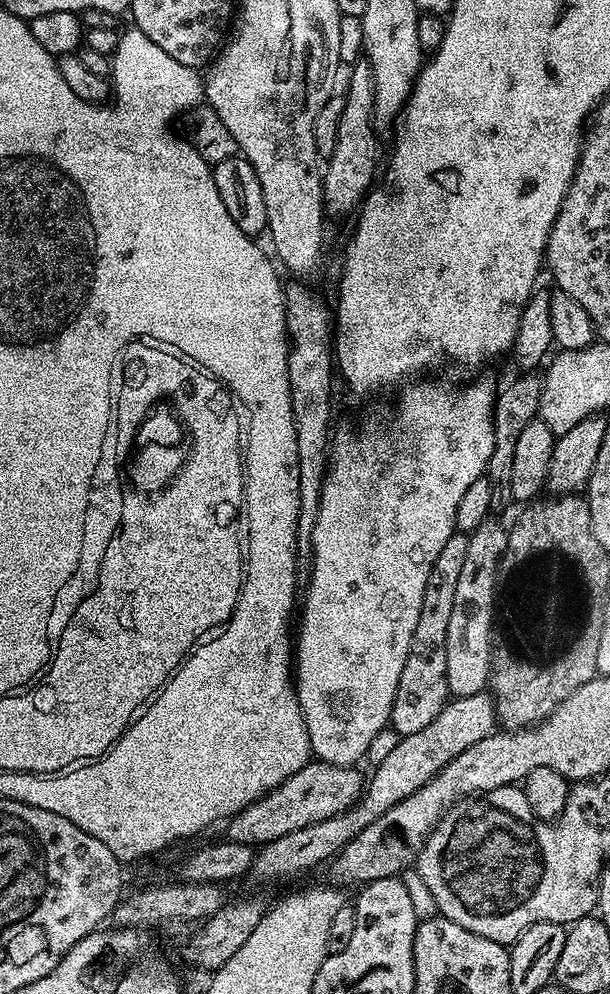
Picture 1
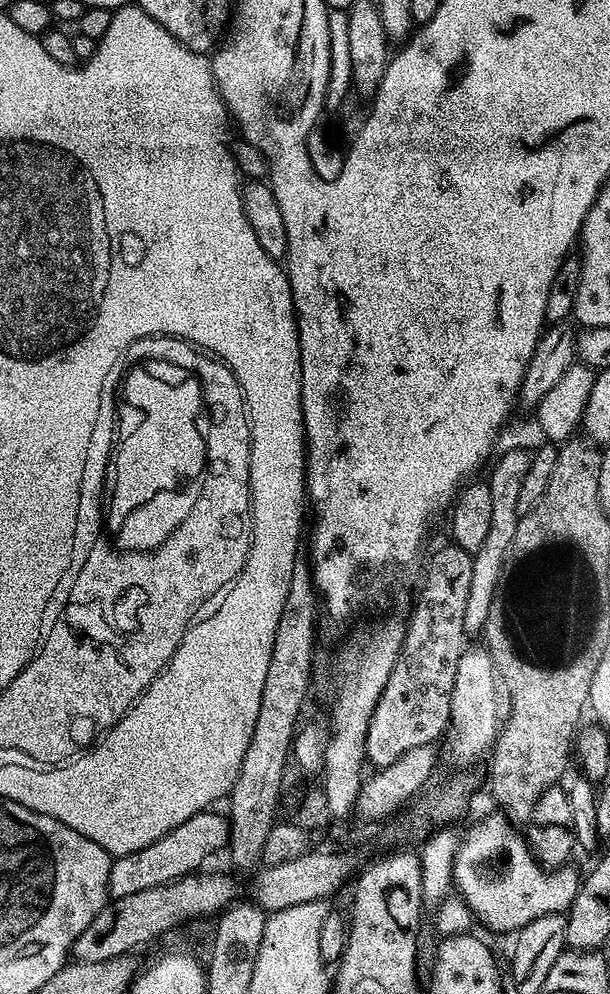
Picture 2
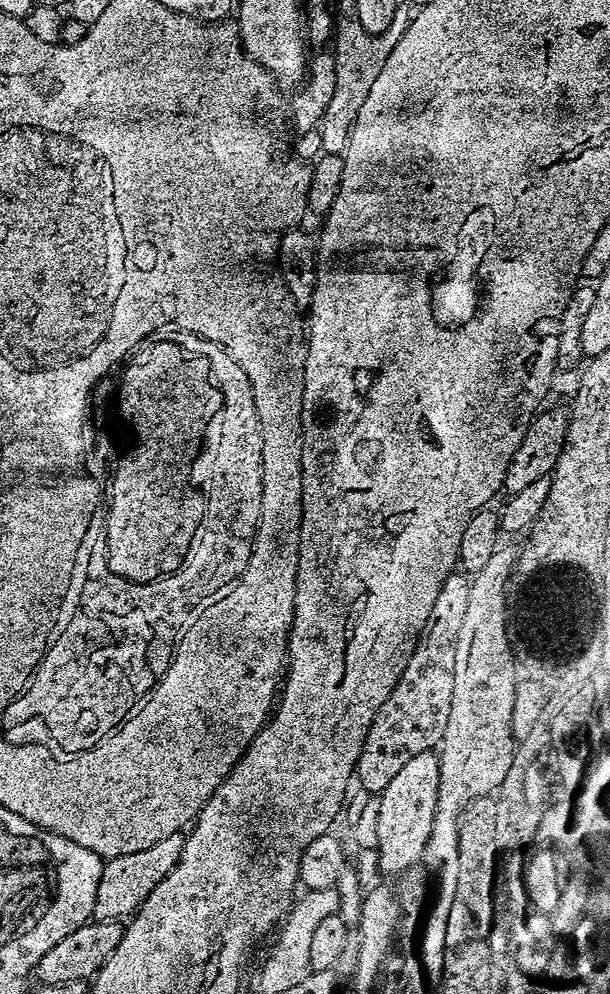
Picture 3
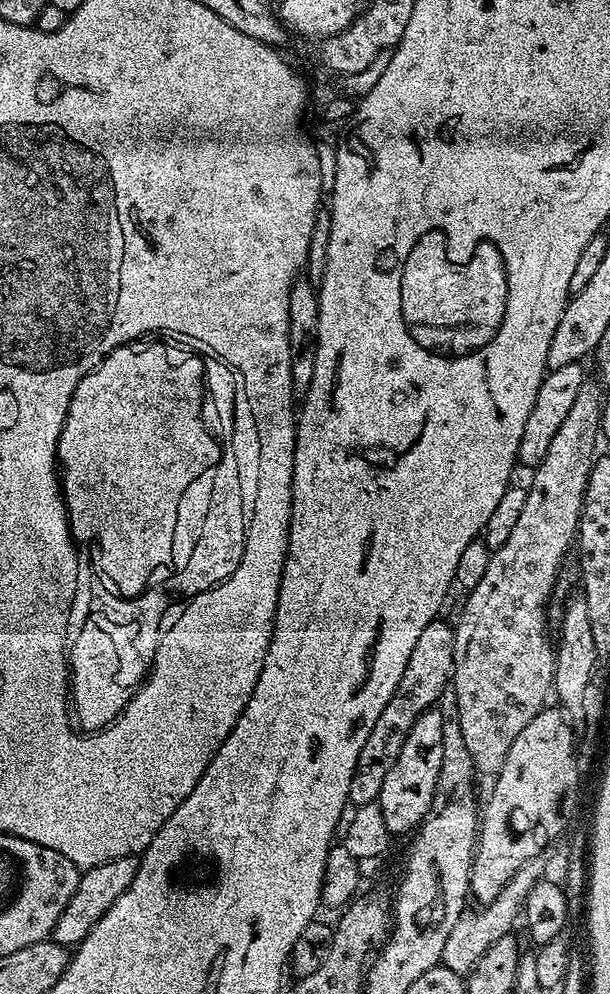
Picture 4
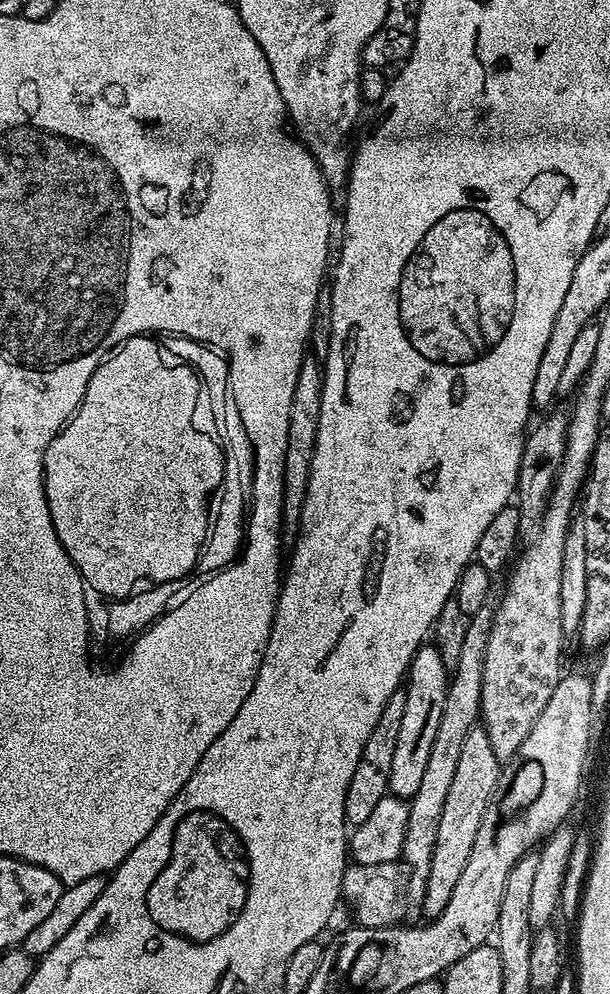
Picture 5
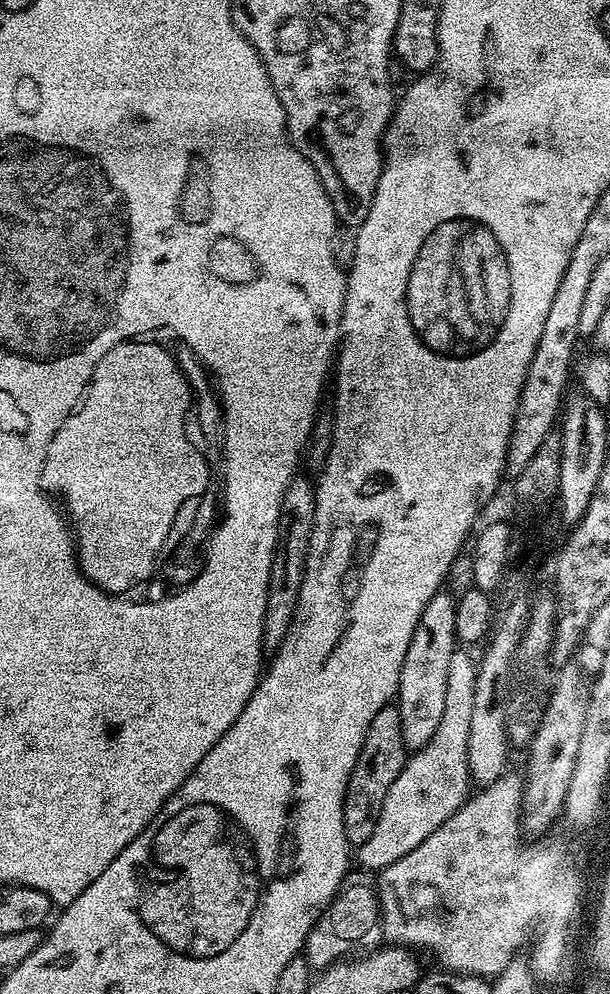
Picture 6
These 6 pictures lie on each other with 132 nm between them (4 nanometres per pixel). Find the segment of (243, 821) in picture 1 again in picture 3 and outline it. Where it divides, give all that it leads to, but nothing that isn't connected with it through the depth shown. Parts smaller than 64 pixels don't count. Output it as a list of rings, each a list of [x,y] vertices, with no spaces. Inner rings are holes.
[[[175,832],[162,838],[162,842],[154,842],[154,846],[148,847],[147,850],[137,850],[135,854],[118,854],[118,858],[105,859],[102,876],[98,878],[98,892],[94,894],[91,919],[123,921],[131,917],[150,890],[176,864],[183,844],[184,836],[180,832]]]

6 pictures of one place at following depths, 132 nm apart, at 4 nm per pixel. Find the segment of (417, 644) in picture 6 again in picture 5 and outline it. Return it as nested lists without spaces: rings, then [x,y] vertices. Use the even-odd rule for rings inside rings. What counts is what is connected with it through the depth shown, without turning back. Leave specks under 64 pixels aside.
[[[425,643],[414,654],[406,673],[406,710],[402,713],[402,726],[398,726],[398,742],[394,746],[394,759],[390,766],[388,791],[391,795],[410,798],[418,794],[418,785],[430,759],[430,749],[438,735],[438,722],[442,718],[449,681],[450,673],[442,664],[436,644]]]

